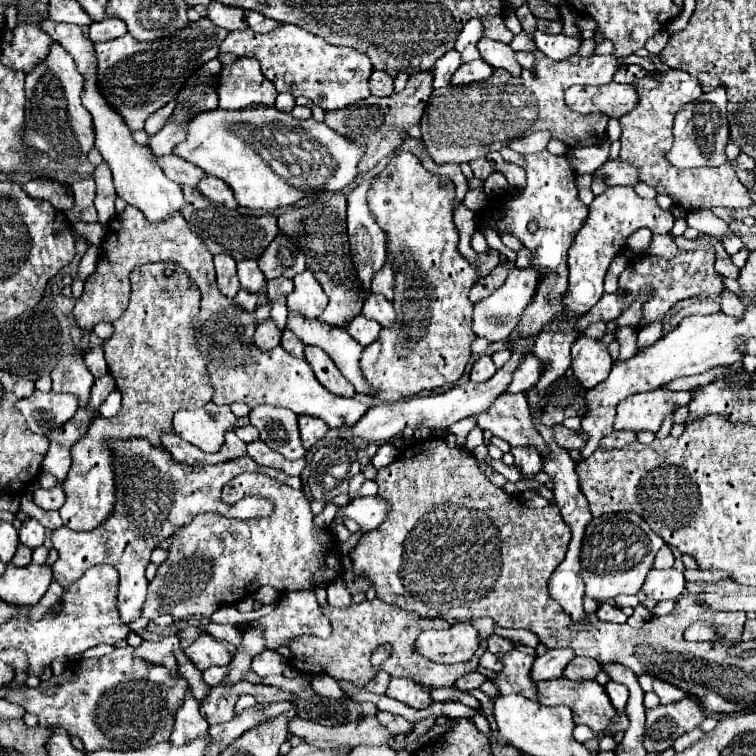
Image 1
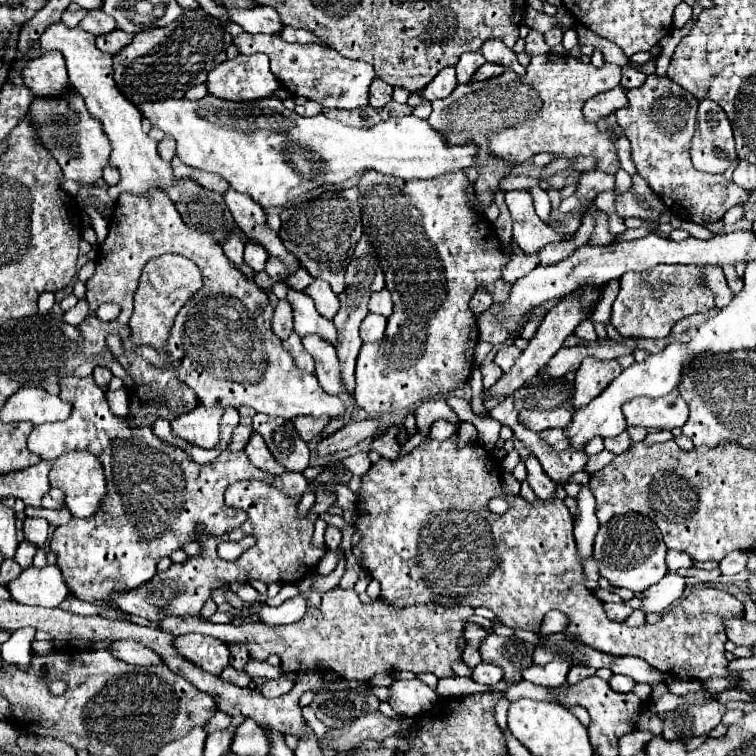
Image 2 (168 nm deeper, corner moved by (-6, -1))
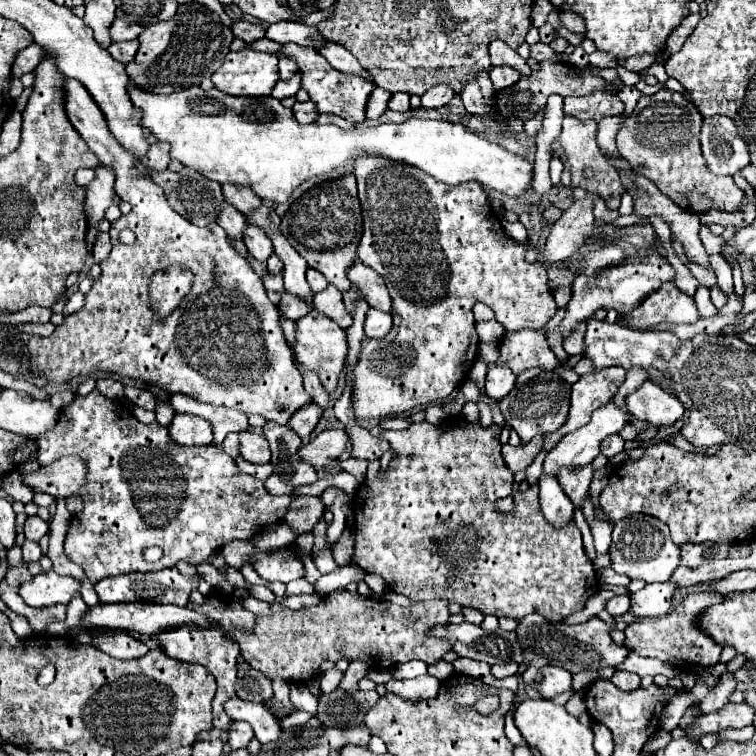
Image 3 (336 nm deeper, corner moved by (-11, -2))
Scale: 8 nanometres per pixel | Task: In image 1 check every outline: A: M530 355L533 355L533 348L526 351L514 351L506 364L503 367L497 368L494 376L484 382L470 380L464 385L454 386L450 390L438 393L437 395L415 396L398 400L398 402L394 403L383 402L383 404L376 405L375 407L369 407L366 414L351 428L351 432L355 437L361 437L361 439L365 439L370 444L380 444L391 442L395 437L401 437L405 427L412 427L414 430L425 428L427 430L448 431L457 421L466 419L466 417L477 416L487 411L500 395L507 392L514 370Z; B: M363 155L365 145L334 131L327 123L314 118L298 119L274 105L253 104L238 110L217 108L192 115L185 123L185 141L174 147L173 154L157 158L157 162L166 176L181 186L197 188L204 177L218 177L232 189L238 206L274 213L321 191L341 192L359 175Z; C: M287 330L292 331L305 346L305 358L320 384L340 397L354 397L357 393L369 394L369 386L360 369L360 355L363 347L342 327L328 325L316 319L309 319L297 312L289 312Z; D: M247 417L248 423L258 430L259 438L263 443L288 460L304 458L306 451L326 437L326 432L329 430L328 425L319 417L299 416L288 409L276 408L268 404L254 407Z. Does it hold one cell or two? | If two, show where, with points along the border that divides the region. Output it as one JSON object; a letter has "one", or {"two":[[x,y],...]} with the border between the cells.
{"A":"one","B":{"two":[[173,154],[195,164],[207,175]]},"C":{"two":[[305,346],[312,344],[322,349],[356,391]]},"D":{"two":[[299,416],[297,418],[299,438],[307,449]]}}

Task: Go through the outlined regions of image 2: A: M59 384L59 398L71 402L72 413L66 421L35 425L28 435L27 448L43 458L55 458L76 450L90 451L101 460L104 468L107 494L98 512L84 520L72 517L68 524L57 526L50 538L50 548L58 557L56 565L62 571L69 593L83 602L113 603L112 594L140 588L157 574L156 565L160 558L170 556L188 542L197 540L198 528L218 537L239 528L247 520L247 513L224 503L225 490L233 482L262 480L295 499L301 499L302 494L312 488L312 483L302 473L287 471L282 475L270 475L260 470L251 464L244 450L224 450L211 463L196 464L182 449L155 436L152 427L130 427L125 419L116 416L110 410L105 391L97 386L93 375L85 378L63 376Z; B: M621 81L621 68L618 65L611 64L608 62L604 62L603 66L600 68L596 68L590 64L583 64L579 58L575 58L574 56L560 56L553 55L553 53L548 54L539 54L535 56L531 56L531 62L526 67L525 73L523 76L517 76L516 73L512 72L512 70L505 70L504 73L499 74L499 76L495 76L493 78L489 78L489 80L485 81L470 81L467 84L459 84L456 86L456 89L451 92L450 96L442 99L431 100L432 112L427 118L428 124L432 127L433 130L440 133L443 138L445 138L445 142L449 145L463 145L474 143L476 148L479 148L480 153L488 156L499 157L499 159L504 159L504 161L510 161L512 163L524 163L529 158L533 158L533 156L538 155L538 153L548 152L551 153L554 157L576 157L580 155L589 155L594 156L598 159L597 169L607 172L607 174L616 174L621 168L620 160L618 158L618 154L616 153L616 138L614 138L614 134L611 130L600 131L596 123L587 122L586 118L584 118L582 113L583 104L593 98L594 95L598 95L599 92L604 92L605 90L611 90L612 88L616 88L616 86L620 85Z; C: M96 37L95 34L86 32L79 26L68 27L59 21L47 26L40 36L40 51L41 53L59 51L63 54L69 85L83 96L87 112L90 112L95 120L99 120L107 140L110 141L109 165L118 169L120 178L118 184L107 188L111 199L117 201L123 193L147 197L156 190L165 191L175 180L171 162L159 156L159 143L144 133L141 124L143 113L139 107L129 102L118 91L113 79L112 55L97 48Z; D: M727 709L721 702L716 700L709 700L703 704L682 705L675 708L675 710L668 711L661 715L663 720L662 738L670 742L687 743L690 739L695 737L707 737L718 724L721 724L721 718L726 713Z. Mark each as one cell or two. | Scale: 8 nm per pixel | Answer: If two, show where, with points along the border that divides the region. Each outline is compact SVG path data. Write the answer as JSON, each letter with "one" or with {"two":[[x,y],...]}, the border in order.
{"A":"one","B":"one","C":"one","D":"one"}

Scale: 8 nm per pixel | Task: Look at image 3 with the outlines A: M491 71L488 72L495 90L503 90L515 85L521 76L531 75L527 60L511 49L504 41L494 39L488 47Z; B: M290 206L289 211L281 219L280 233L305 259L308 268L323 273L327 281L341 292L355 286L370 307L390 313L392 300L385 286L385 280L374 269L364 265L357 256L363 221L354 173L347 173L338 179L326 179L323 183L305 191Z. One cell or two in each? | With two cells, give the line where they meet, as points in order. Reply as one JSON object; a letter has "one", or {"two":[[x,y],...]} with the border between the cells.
{"A":{"two":[[492,66],[511,66],[522,75]]},"B":{"two":[[357,258],[346,268],[346,276],[352,285]]}}

